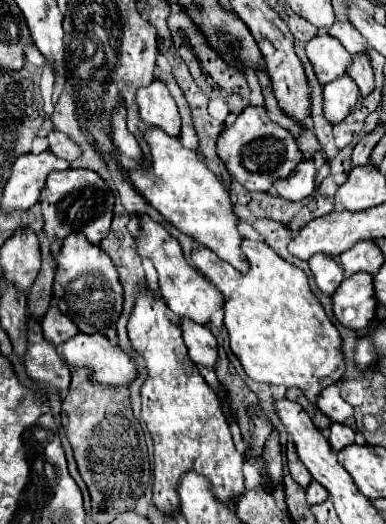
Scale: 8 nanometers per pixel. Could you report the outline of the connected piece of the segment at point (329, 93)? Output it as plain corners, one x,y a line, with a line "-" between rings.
348,75
324,85
324,117
332,125
340,123
354,109
358,97
356,83

